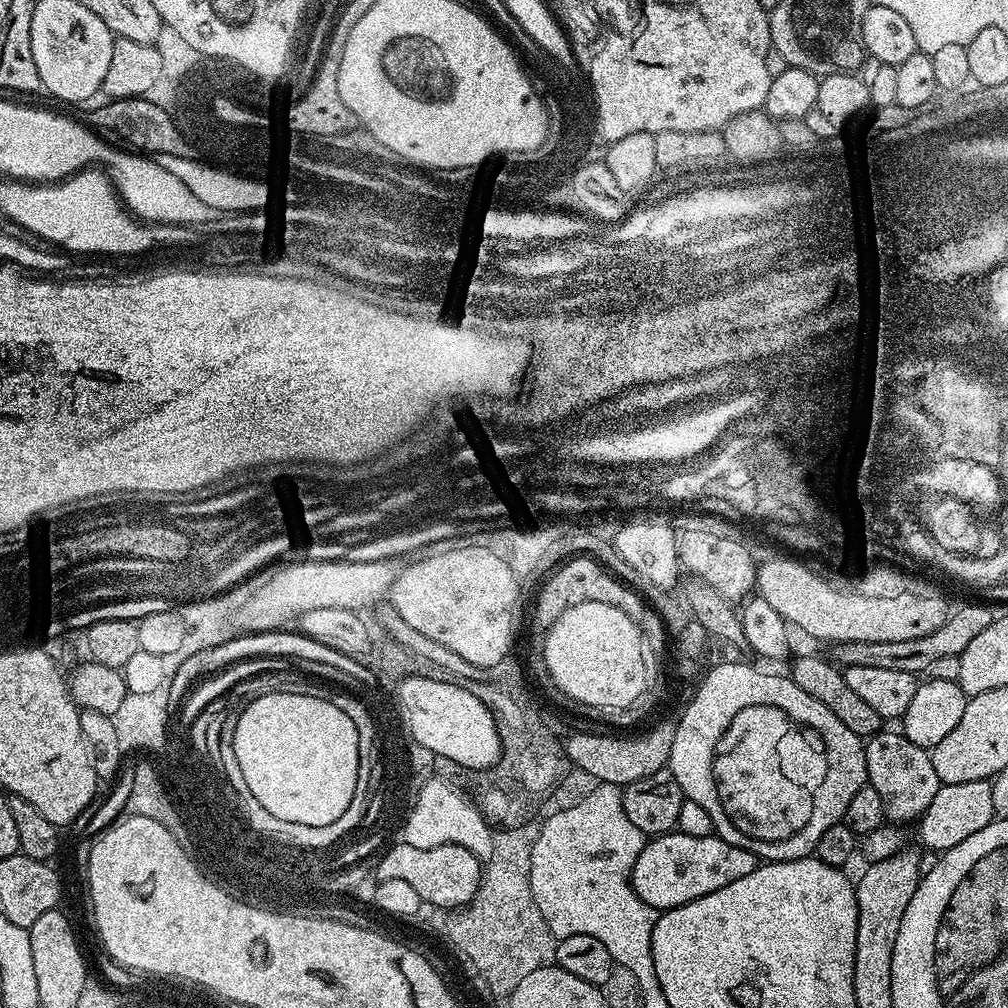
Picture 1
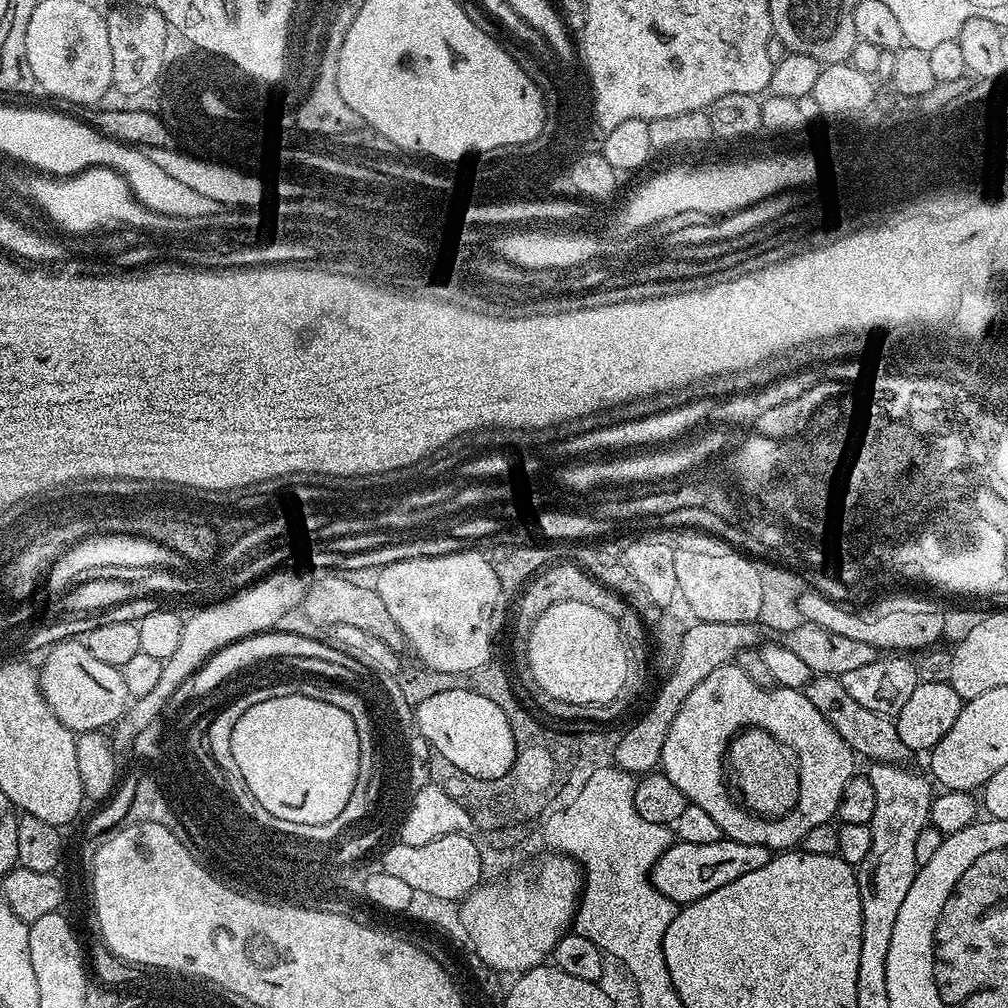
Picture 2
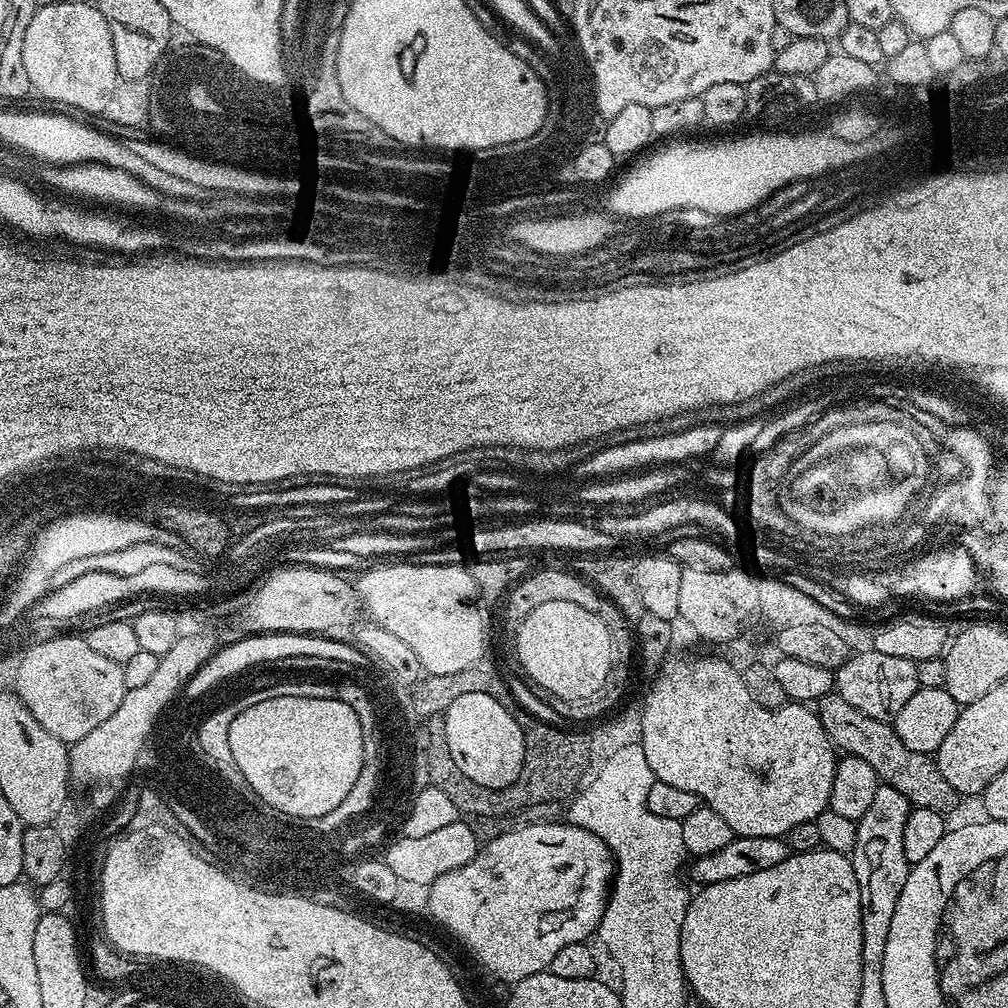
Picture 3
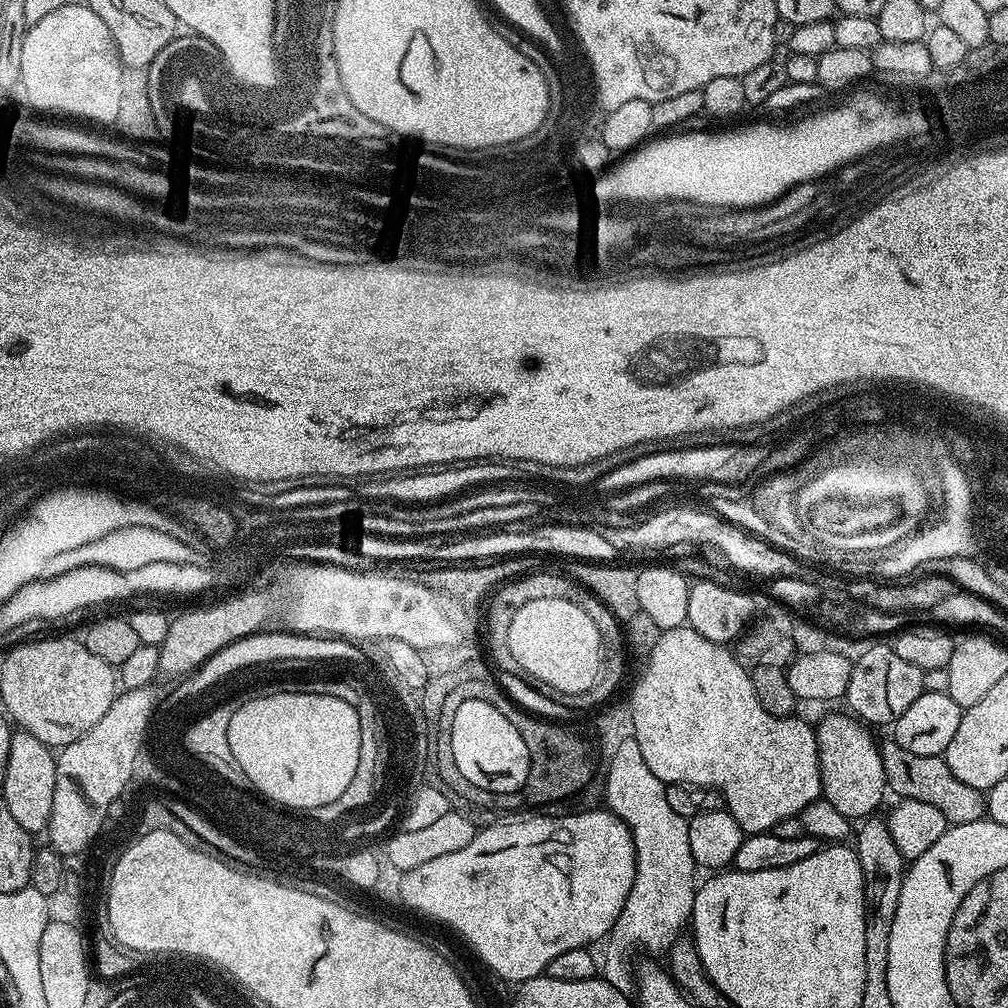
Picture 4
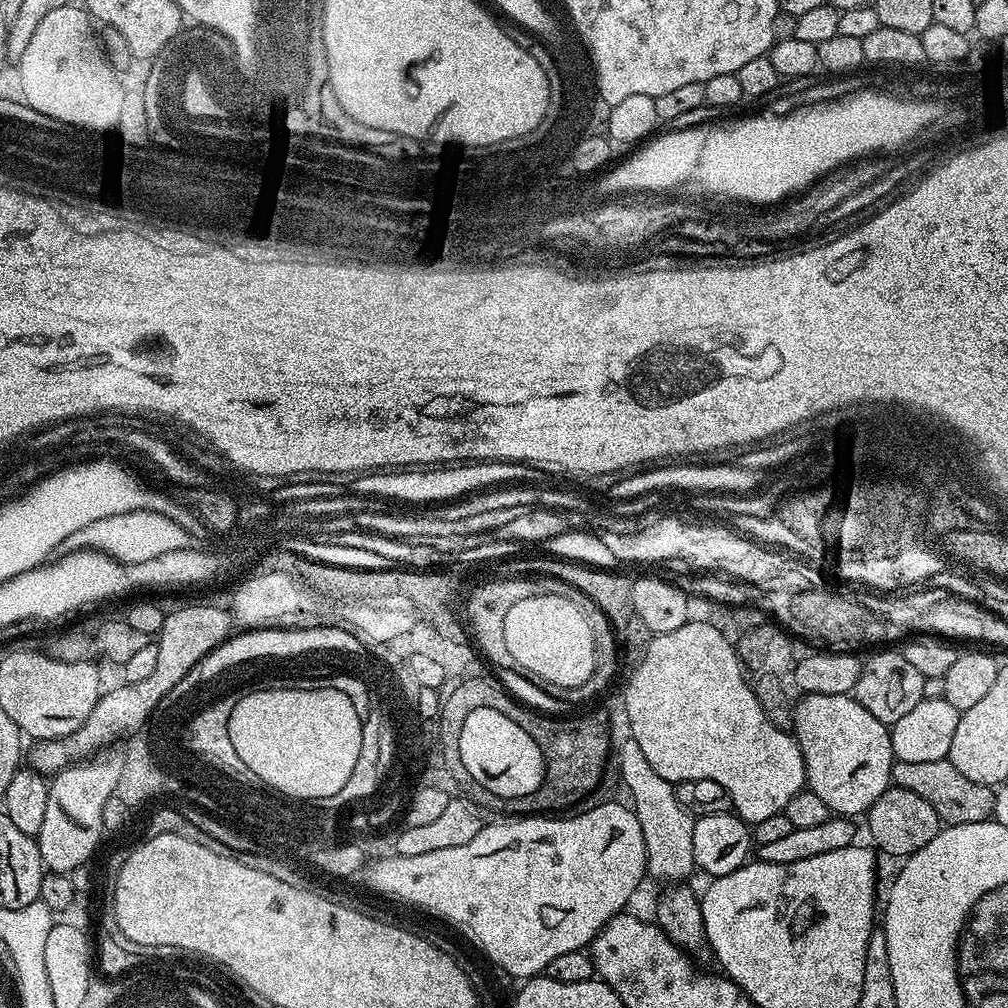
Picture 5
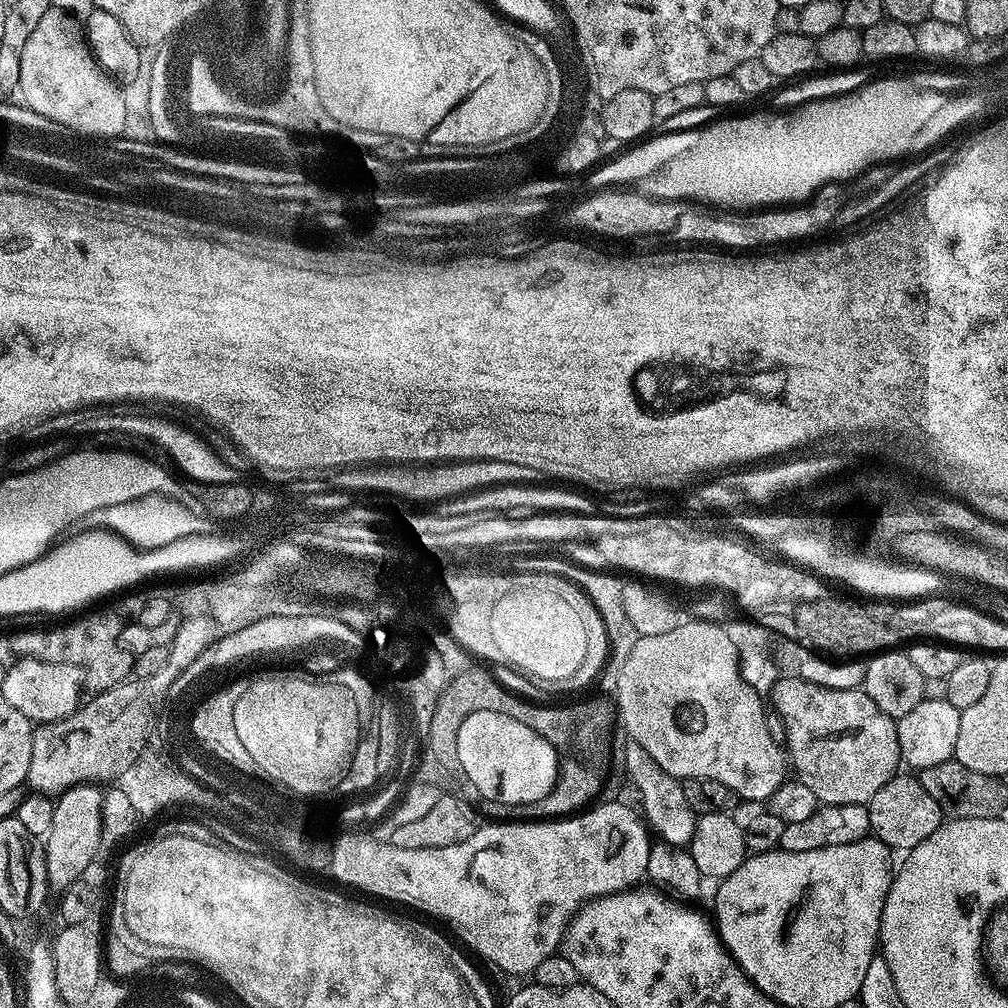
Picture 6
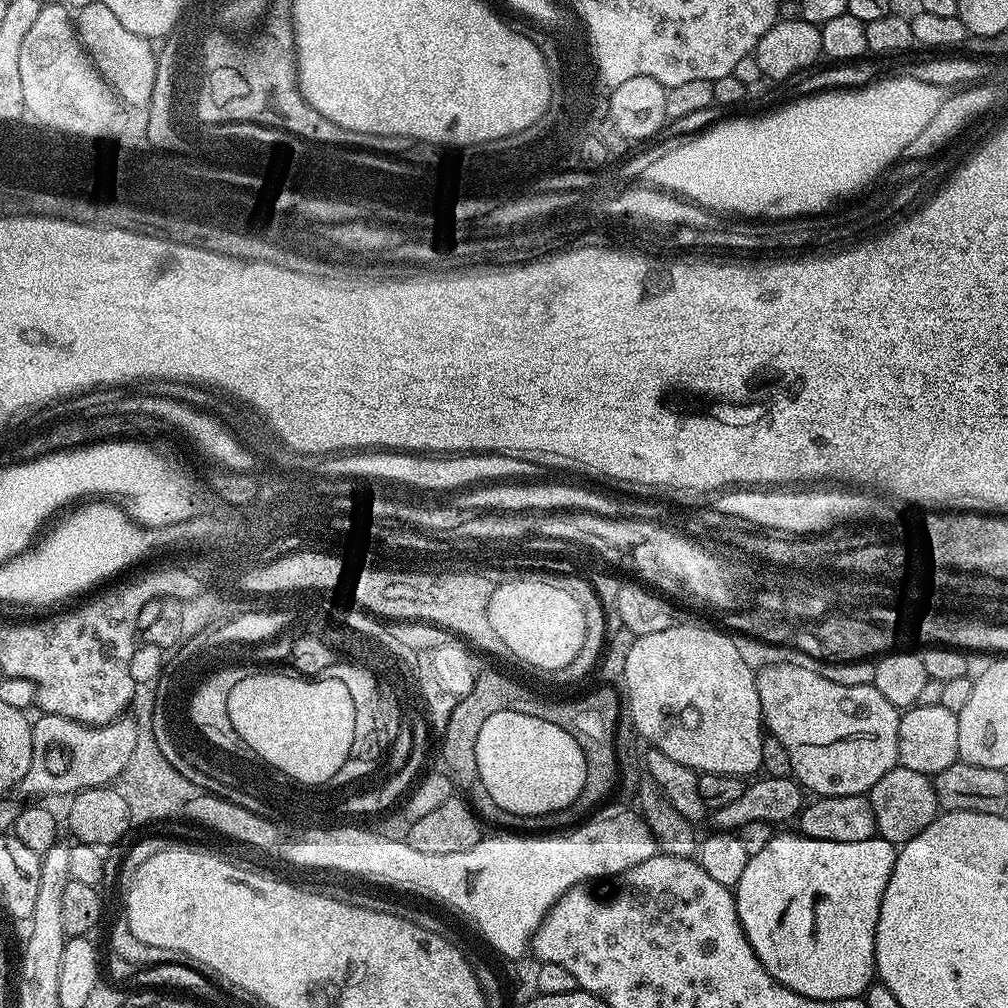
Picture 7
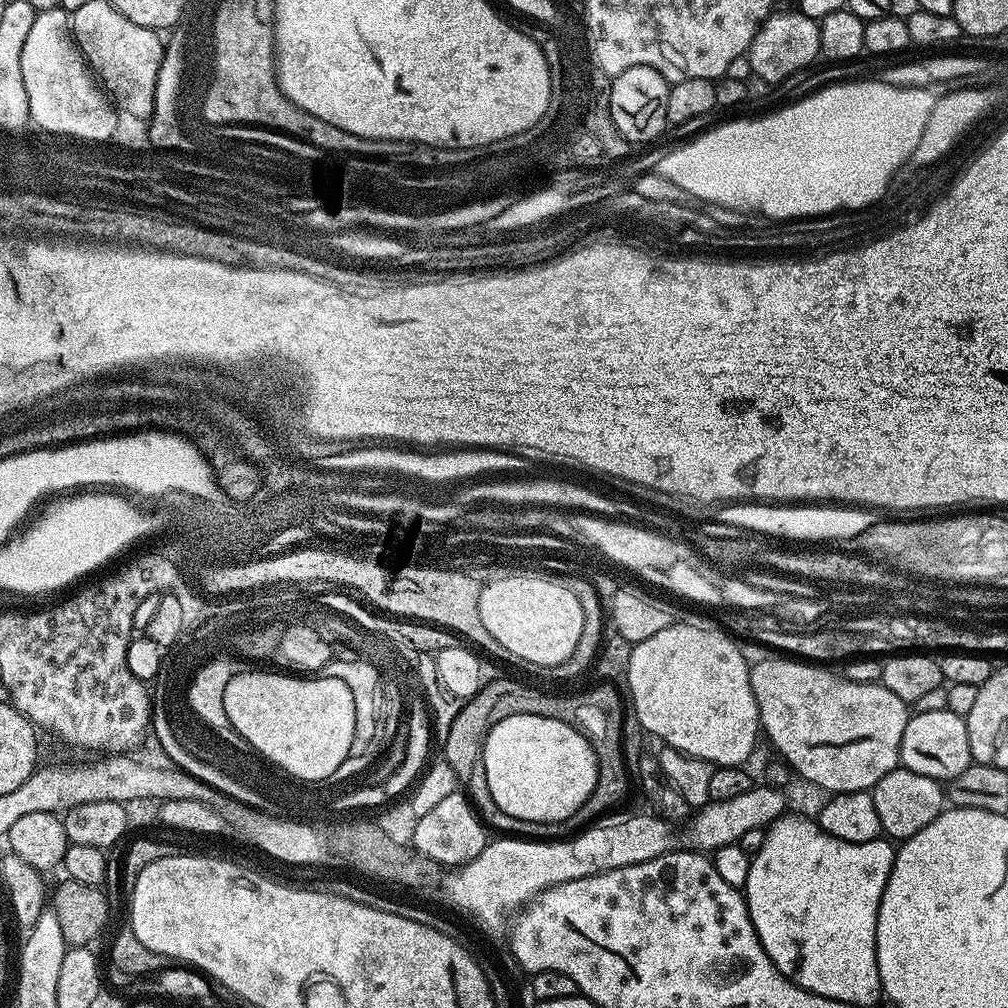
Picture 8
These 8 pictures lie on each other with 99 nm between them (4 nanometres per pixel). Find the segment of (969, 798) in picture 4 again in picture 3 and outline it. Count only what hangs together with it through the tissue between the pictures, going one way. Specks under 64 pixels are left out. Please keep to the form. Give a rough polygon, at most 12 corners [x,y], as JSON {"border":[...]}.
{"border":[[833,690],[814,708],[832,744],[915,808],[958,794],[935,759]]}

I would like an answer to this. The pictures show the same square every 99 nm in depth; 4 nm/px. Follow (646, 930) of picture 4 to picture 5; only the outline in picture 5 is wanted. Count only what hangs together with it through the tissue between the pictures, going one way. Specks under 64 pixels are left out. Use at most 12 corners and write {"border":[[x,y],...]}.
{"border":[[642,746],[618,748],[649,877],[694,872],[694,817]]}

